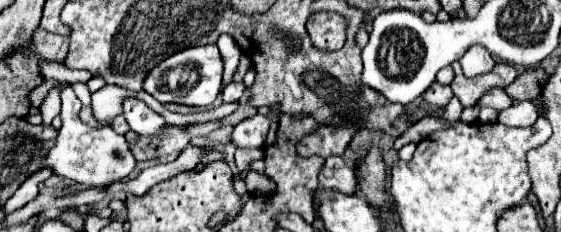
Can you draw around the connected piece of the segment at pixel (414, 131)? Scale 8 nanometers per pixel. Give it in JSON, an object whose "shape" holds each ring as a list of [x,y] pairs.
{"shape":[[[426,116],[416,124],[412,125],[405,133],[396,139],[394,149],[399,151],[406,143],[414,142],[418,144],[428,135],[439,129],[450,127],[450,123],[442,117]]]}

